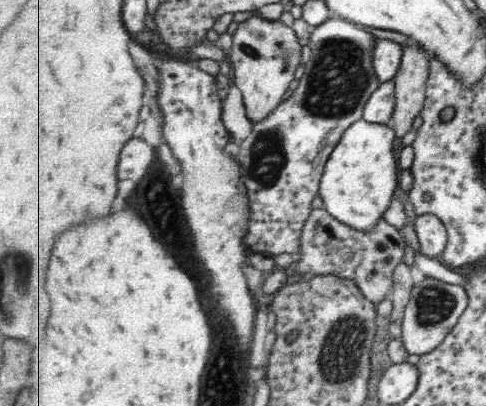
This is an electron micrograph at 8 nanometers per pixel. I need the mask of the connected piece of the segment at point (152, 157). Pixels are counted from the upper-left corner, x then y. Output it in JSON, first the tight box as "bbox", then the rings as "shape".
{"bbox":[119,137,156,182],"shape":[[[132,137],[127,145],[124,145],[120,155],[119,175],[121,179],[131,179],[134,182],[142,181],[150,169],[150,165],[156,163],[155,147],[148,145],[140,137]]]}

